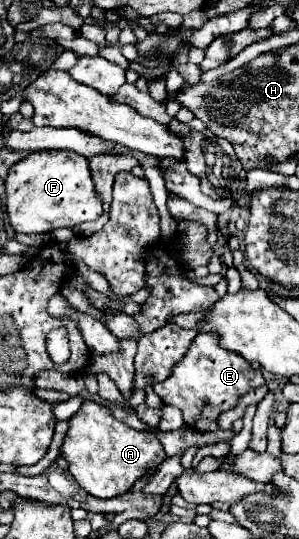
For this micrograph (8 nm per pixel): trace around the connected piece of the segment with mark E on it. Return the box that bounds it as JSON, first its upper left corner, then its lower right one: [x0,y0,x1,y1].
[153,332,263,432]

